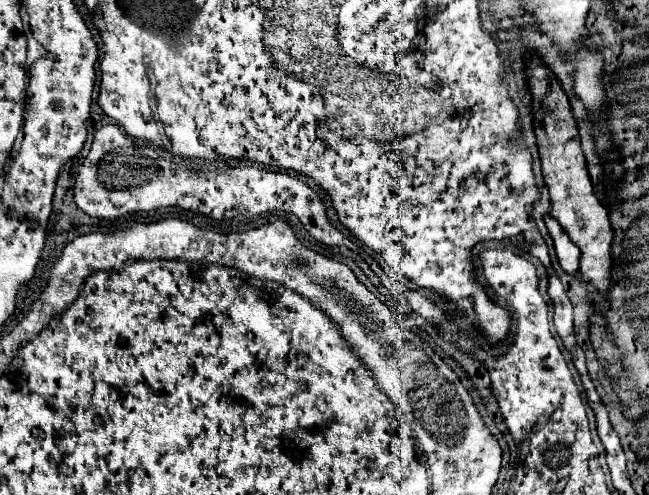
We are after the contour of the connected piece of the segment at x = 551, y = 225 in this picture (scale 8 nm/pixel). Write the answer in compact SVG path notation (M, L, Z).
M546 216L544 222L546 222L546 228L554 240L554 250L556 250L560 266L568 274L574 276L578 272L578 264L580 264L580 250L574 246L574 242L570 242L568 234L562 230L562 226L552 216Z

